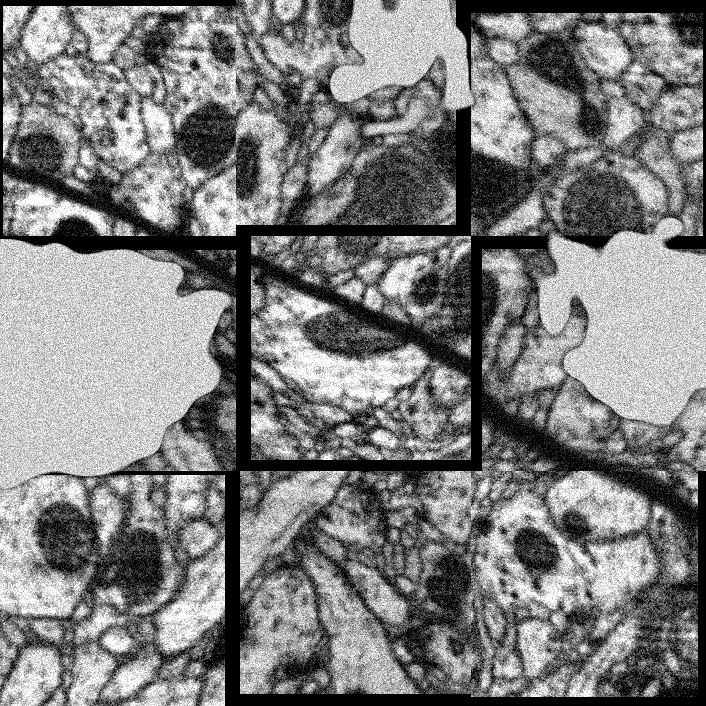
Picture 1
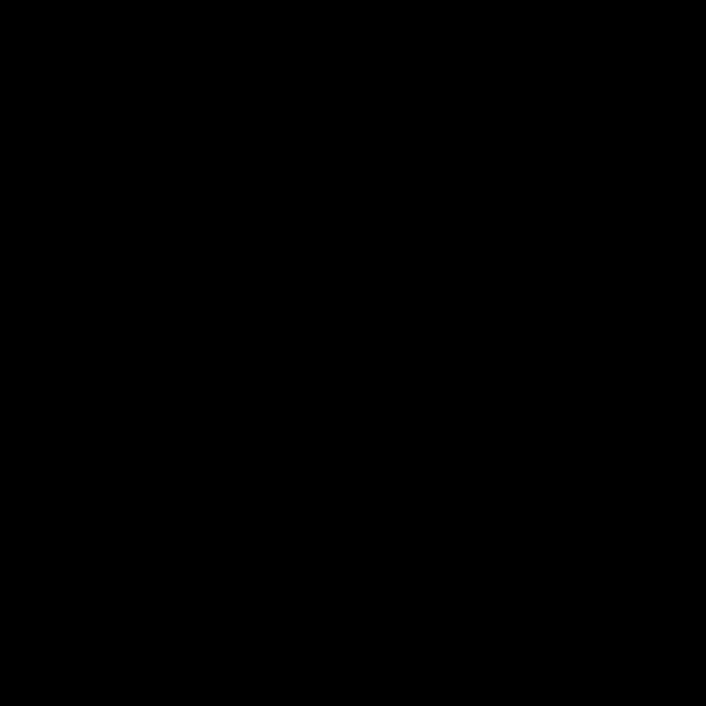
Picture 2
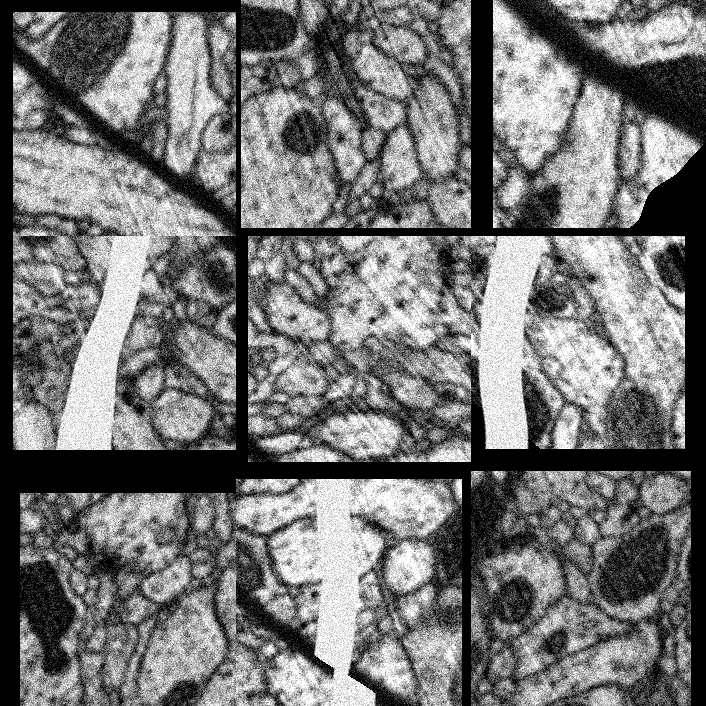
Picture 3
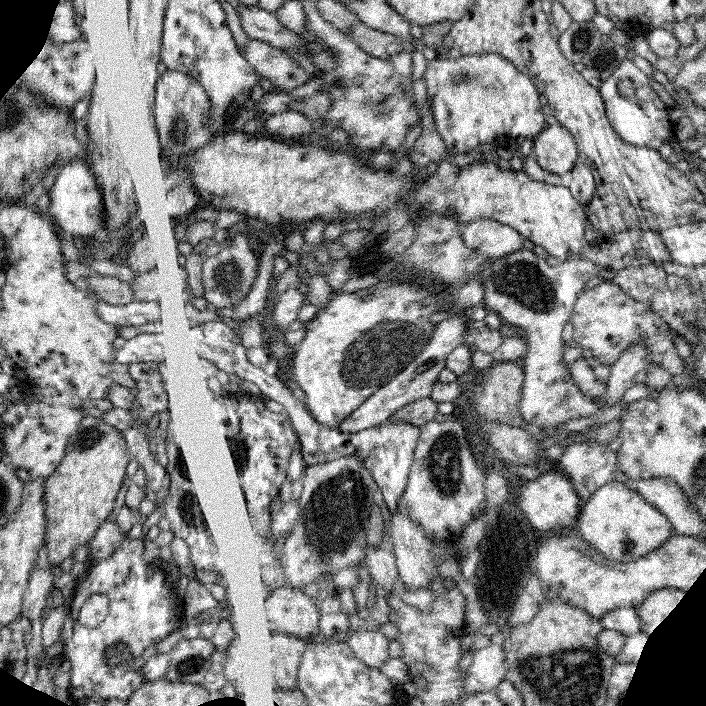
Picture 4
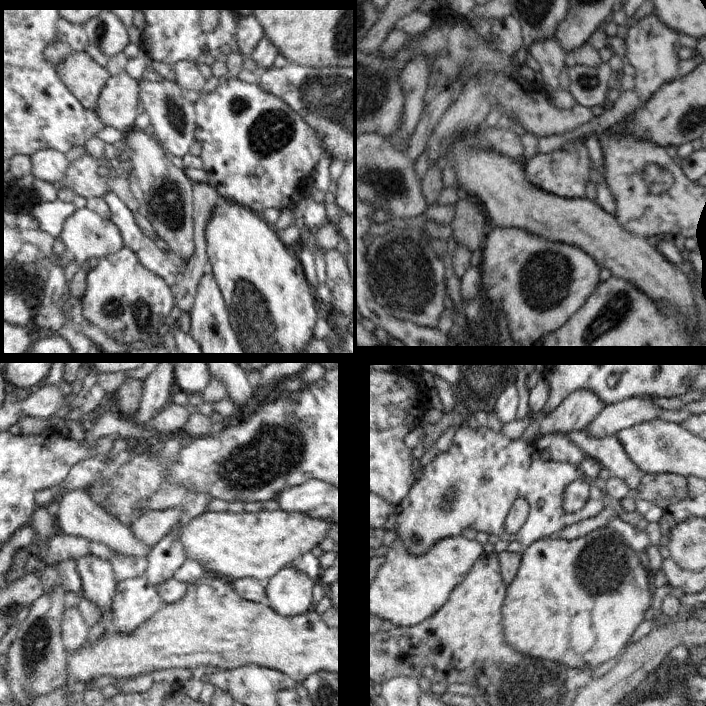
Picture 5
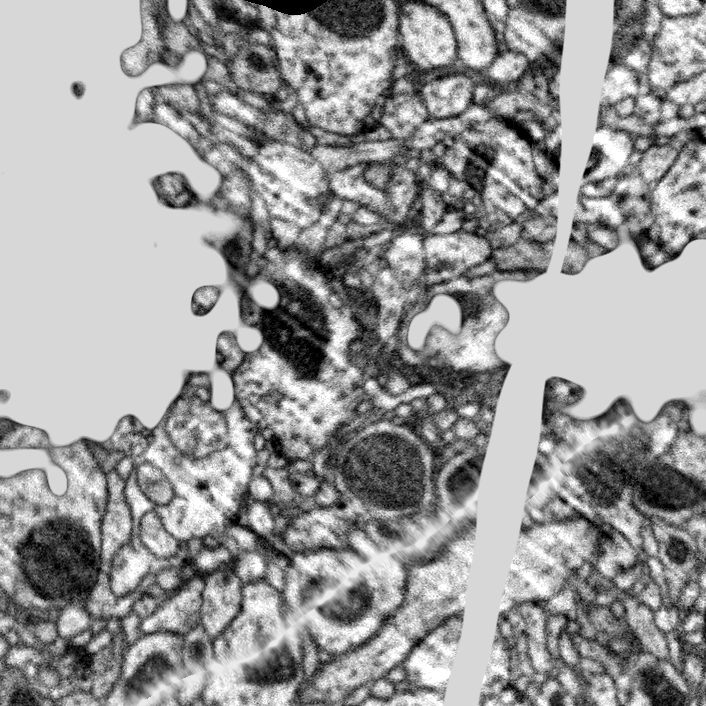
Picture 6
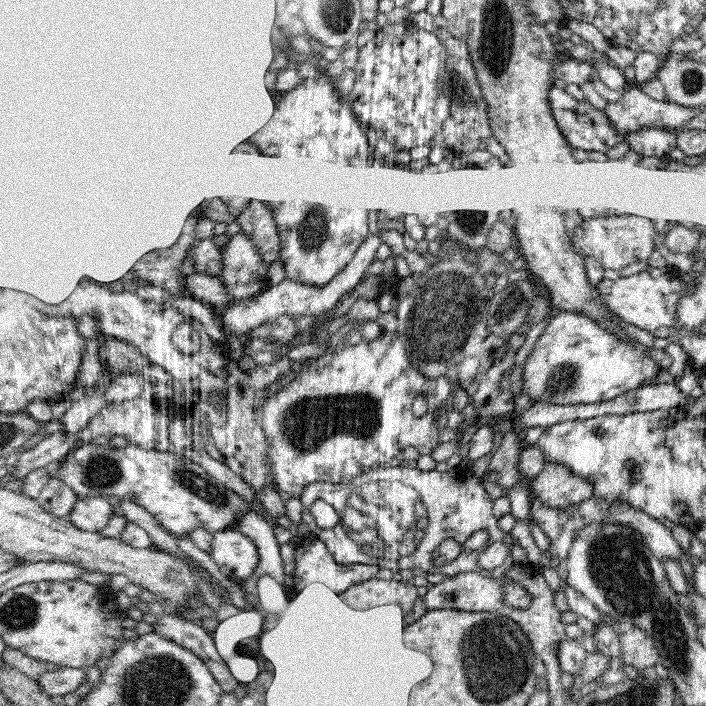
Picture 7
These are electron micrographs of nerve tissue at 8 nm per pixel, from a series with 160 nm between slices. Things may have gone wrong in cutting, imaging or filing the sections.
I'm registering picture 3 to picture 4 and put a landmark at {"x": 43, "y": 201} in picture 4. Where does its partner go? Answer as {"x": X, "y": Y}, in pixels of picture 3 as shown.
{"x": 419, "y": 440}

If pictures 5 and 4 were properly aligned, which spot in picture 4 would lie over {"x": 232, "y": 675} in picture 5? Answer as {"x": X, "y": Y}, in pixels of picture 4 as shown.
{"x": 651, "y": 141}

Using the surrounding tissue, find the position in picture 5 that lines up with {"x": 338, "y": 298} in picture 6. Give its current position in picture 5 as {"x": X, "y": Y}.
{"x": 250, "y": 413}

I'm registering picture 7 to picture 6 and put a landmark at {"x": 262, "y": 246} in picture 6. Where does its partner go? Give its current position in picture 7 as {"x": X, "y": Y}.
{"x": 200, "y": 455}

